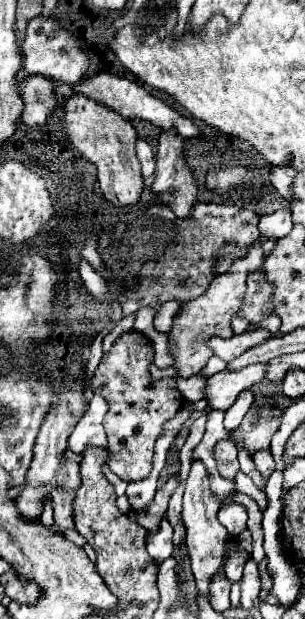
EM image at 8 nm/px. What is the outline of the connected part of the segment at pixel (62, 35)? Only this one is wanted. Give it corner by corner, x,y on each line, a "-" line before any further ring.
34,17
28,21
26,37
24,37
24,51
22,51
22,69
28,75
44,75
52,81
62,81
74,85
82,79
88,69
88,57
82,51
82,43
66,33
54,19

